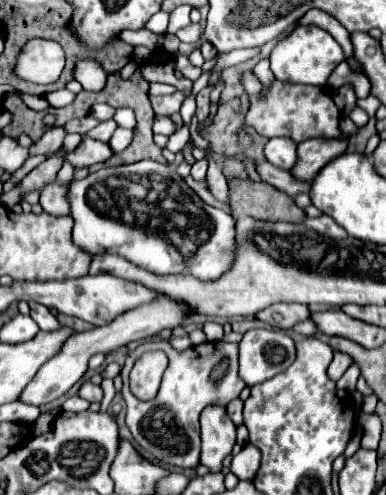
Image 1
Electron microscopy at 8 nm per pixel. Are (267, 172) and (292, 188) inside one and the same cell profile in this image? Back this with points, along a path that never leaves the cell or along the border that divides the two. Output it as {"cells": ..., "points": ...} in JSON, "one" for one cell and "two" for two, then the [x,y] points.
{"cells":"one","points":[[280,176]]}

